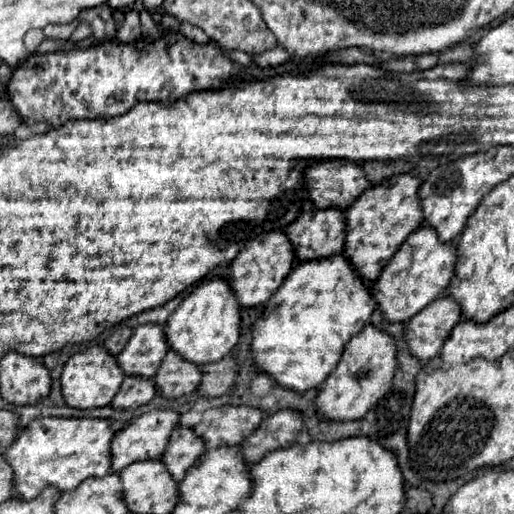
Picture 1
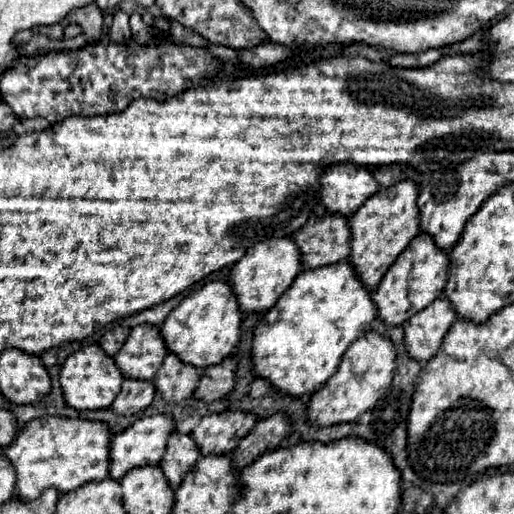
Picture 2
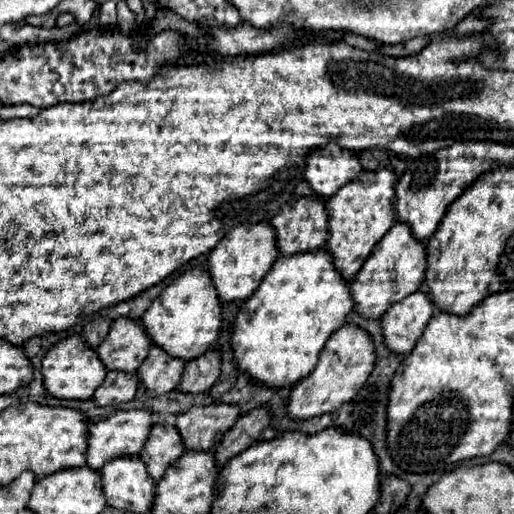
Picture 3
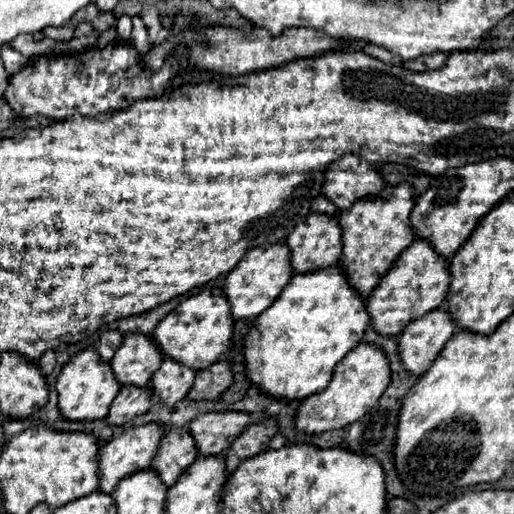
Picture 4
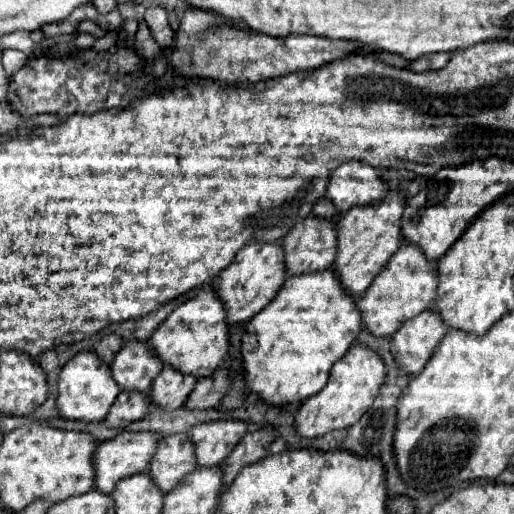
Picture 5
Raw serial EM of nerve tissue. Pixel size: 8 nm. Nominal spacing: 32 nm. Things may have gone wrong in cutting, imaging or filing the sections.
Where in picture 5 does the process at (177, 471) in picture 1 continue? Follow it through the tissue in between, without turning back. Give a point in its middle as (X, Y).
(177, 458)

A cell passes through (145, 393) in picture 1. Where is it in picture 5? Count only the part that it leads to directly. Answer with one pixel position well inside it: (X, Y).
(129, 407)

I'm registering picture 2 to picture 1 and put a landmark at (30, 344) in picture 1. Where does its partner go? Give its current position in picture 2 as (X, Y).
(28, 339)

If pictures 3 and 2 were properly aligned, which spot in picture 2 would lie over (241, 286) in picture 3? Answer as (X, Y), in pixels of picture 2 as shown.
(260, 300)

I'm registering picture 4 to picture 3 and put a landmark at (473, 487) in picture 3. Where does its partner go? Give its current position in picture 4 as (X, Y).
(485, 509)

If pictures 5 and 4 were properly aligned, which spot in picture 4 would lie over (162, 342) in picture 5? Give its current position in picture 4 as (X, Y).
(161, 338)

